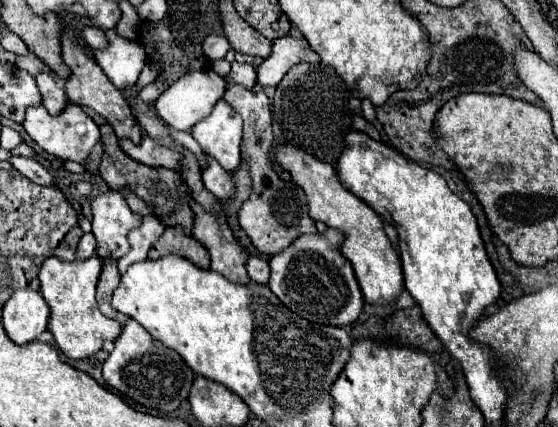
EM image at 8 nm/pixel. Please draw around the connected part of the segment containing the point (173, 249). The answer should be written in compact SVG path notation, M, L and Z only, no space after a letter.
M166 228L164 234L158 238L158 242L150 248L148 258L158 260L164 258L166 254L188 258L192 264L204 270L210 266L210 256L206 248L202 248L202 244L198 244L192 236L186 236L180 228Z

